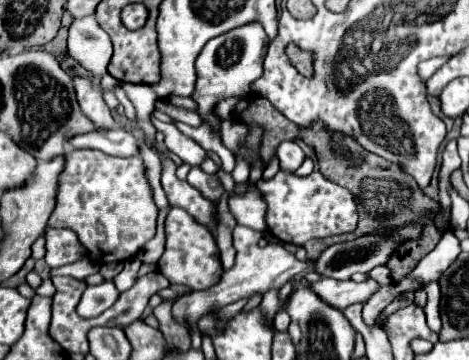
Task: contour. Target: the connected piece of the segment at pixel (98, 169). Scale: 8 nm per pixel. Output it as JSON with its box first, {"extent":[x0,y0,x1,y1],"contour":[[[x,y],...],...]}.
{"extent":[48,149,158,263],"contour":[[[74,149],[64,155],[64,169],[58,177],[56,207],[48,227],[76,231],[94,263],[132,259],[156,233],[158,207],[152,201],[140,157],[112,157],[94,149]]]}

